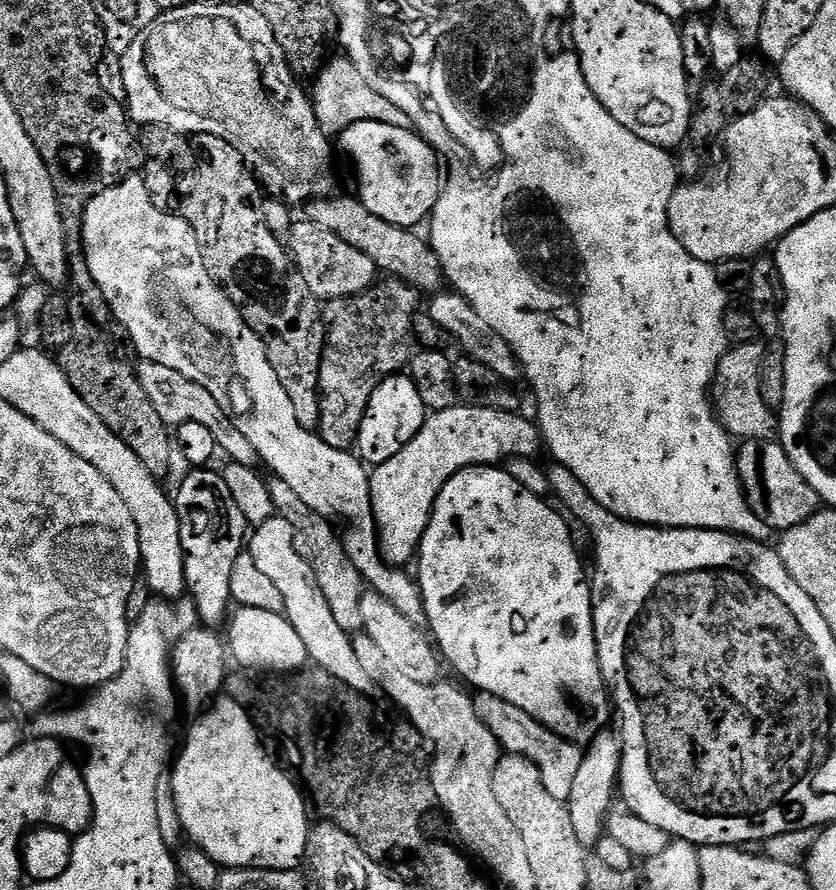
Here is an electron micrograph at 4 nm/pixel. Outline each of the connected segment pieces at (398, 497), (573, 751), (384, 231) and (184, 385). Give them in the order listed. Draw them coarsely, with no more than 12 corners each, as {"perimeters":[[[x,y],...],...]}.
{"perimeters":[[[519,411],[431,413],[371,469],[384,561],[417,559],[451,476],[541,451]],[[471,699],[505,753],[534,762],[552,796],[571,794],[585,755],[526,710]],[[355,195],[307,205],[350,242],[417,293],[442,288],[440,260],[415,231],[370,214]],[[170,366],[136,373],[164,424],[198,422],[231,463],[260,456],[214,394]]]}

